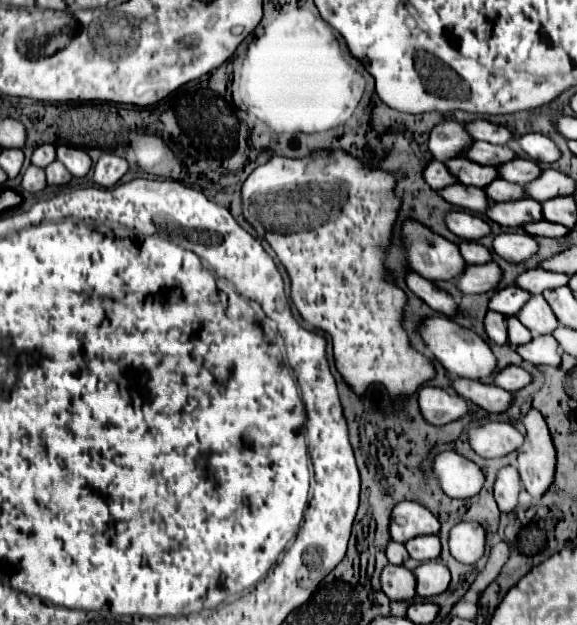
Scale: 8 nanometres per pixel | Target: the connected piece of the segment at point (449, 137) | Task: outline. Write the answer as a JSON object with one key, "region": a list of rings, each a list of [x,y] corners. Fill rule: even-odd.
{"region":[[[445,120],[437,124],[429,138],[429,148],[435,156],[435,160],[445,162],[451,158],[461,158],[471,146],[475,144],[473,136],[463,128],[463,124]]]}

